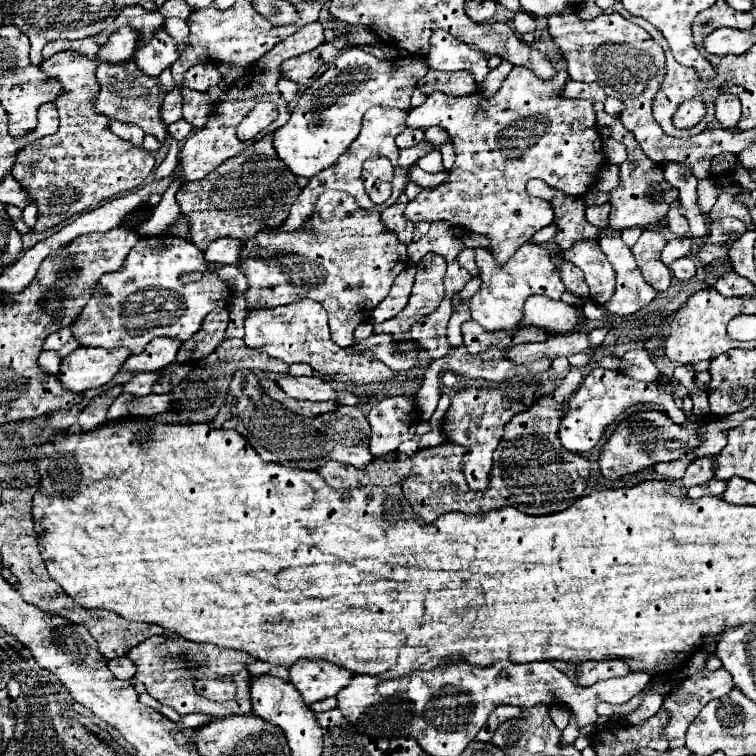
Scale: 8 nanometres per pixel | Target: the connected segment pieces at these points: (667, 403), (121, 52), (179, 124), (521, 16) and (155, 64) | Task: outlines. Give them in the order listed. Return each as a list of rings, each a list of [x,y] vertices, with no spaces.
[[[595,367],[579,385],[579,389],[571,395],[569,399],[569,407],[565,417],[561,419],[559,425],[559,439],[563,443],[565,449],[573,451],[573,453],[585,453],[591,451],[603,437],[603,433],[607,431],[609,425],[617,423],[619,415],[629,409],[631,405],[639,405],[639,403],[653,403],[664,407],[668,411],[670,418],[676,424],[683,424],[692,413],[679,409],[673,400],[673,385],[667,382],[663,386],[655,385],[653,381],[635,381],[627,375],[623,375],[621,371],[611,371],[611,369],[603,369],[603,367]]]
[[[123,25],[115,33],[111,33],[107,45],[103,45],[103,49],[99,49],[97,59],[113,63],[113,65],[127,63],[133,57],[137,41],[139,41],[137,29],[131,29],[129,25]]]
[[[179,119],[179,121],[175,121],[175,123],[171,123],[169,125],[169,135],[173,137],[173,139],[177,139],[177,141],[183,141],[183,139],[187,139],[189,135],[191,135],[191,125],[187,123],[187,121],[183,121],[183,119]]]
[[[521,11],[521,13],[515,15],[515,19],[511,21],[511,25],[515,27],[515,31],[519,31],[519,33],[523,35],[535,30],[536,20],[534,16],[525,13],[525,11]]]
[[[165,27],[159,29],[159,33],[155,33],[155,37],[149,43],[139,45],[139,49],[135,51],[137,67],[149,77],[159,77],[177,59],[179,59],[177,43],[167,35]]]

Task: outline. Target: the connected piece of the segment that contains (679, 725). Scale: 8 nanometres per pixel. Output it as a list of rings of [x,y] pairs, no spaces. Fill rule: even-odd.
[[[717,669],[717,671],[699,671],[695,675],[691,675],[689,679],[683,681],[683,685],[671,693],[665,695],[665,703],[663,709],[671,711],[671,721],[665,727],[665,739],[669,741],[669,749],[677,749],[685,745],[685,731],[687,727],[693,723],[693,719],[699,715],[699,711],[711,701],[711,699],[719,699],[725,693],[729,693],[733,689],[733,681],[731,681],[731,673],[727,673],[727,669]]]

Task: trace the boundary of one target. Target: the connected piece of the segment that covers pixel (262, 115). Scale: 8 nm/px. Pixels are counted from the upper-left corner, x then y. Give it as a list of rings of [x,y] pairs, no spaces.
[[[257,103],[253,111],[239,123],[237,136],[241,141],[253,139],[267,125],[271,125],[277,119],[277,107],[273,103]]]

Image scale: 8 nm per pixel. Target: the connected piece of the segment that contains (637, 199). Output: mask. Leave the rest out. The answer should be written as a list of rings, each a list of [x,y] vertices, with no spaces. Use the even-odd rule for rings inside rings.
[[[605,111],[597,113],[597,125],[611,125],[611,137],[623,143],[627,148],[627,159],[623,163],[623,175],[619,167],[619,185],[611,191],[611,215],[609,229],[627,229],[637,225],[653,225],[657,219],[665,217],[671,203],[679,197],[679,191],[665,179],[663,167],[653,163],[639,146],[634,135],[627,131],[617,115],[607,115]]]

